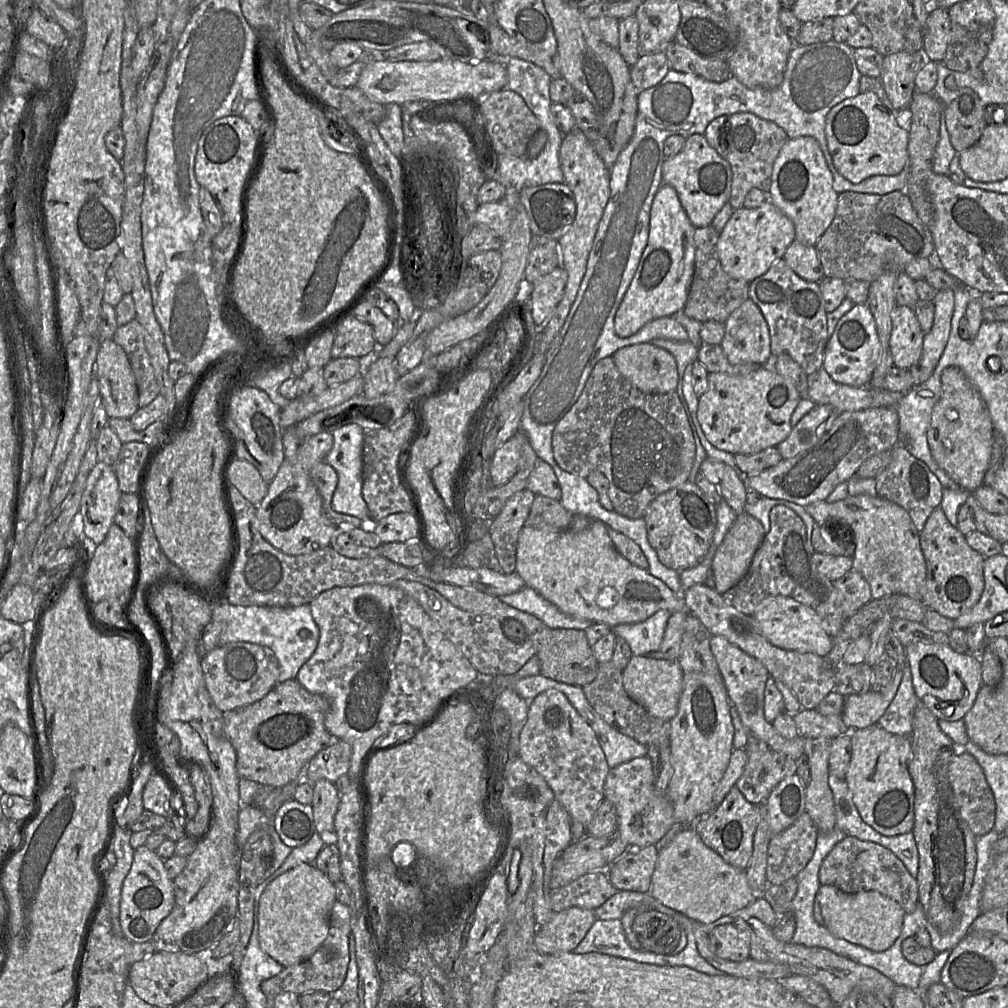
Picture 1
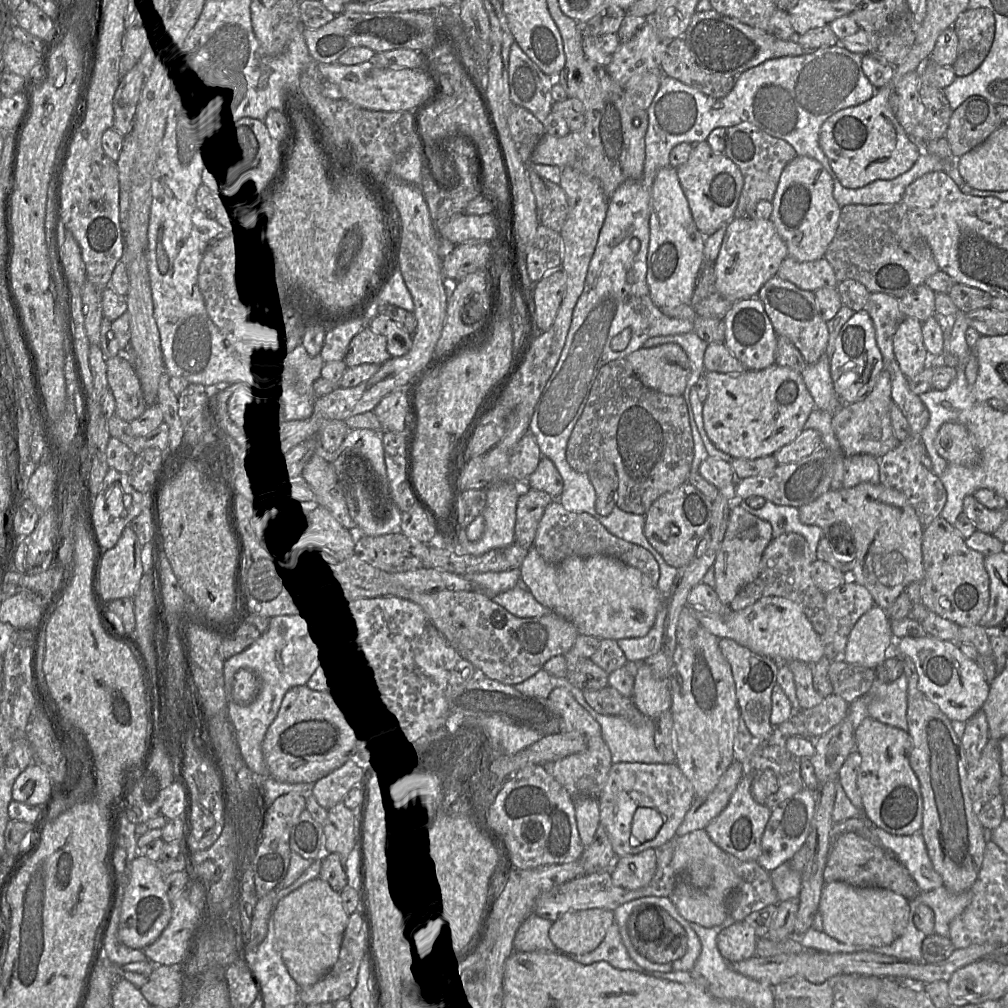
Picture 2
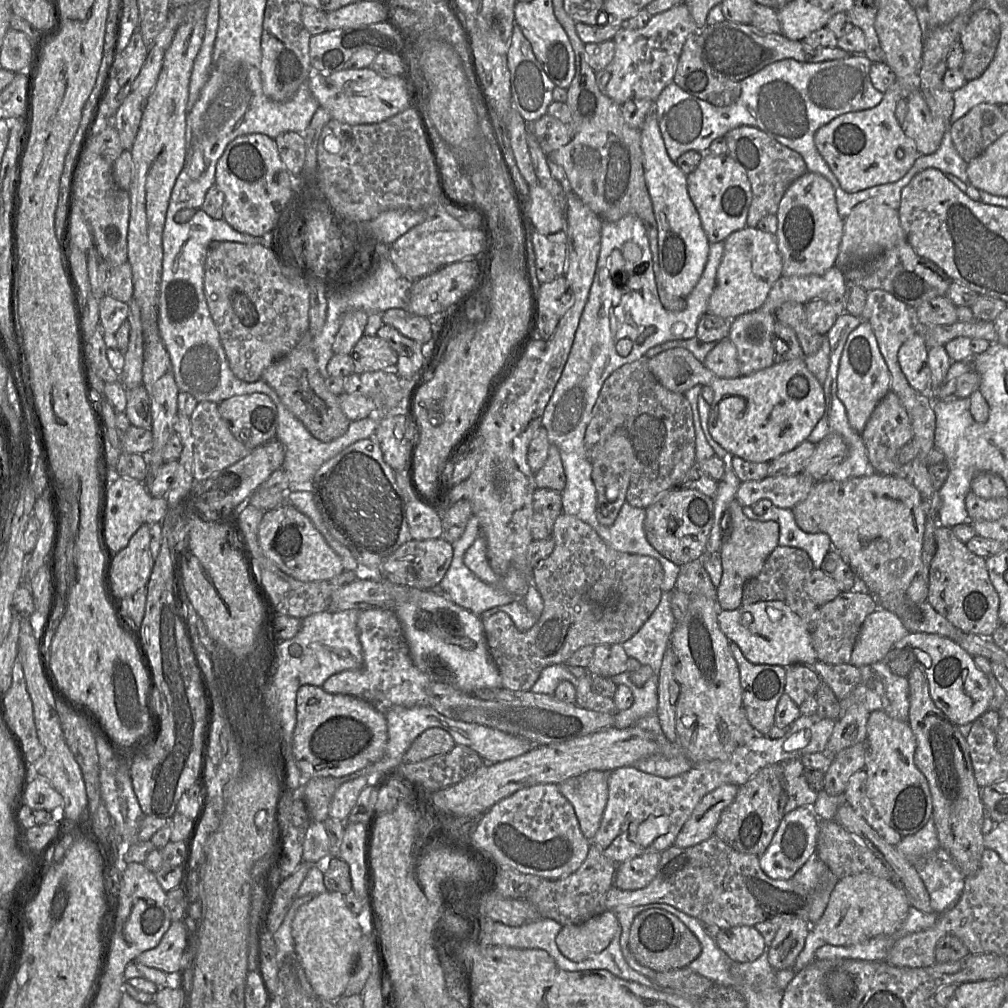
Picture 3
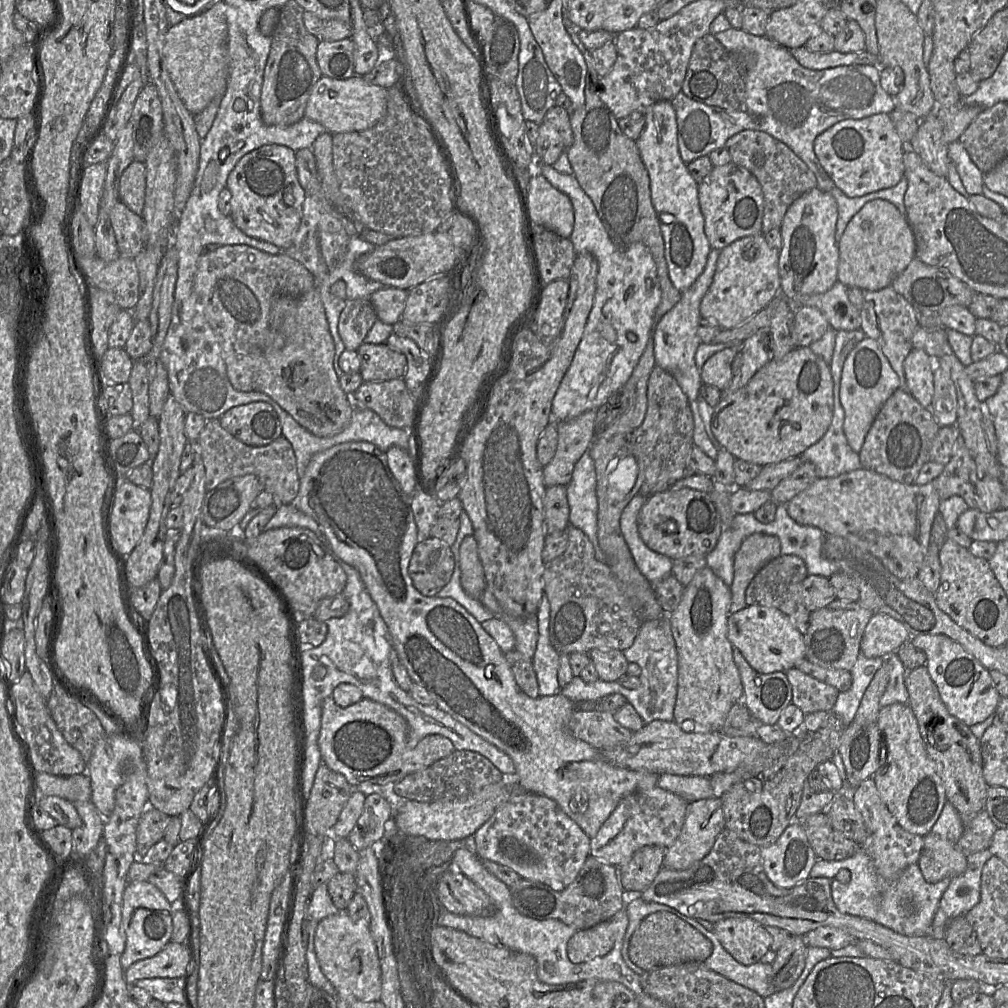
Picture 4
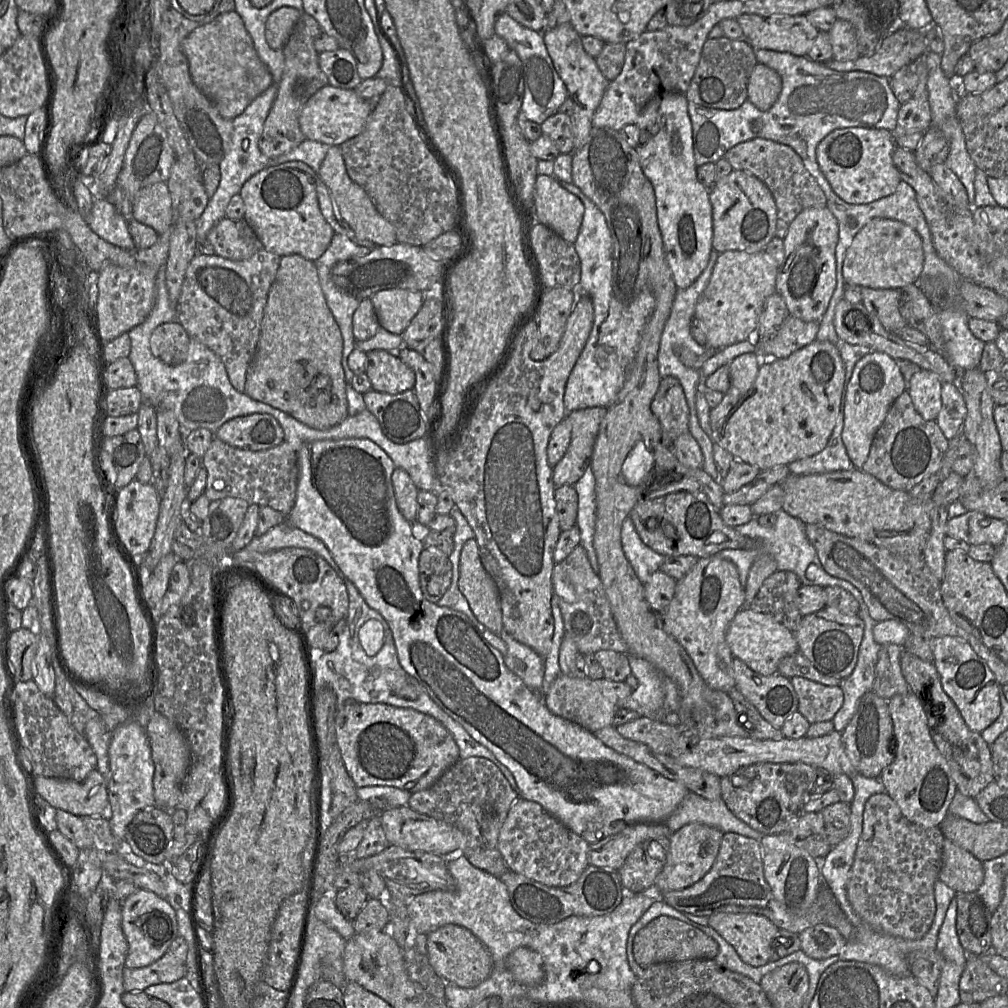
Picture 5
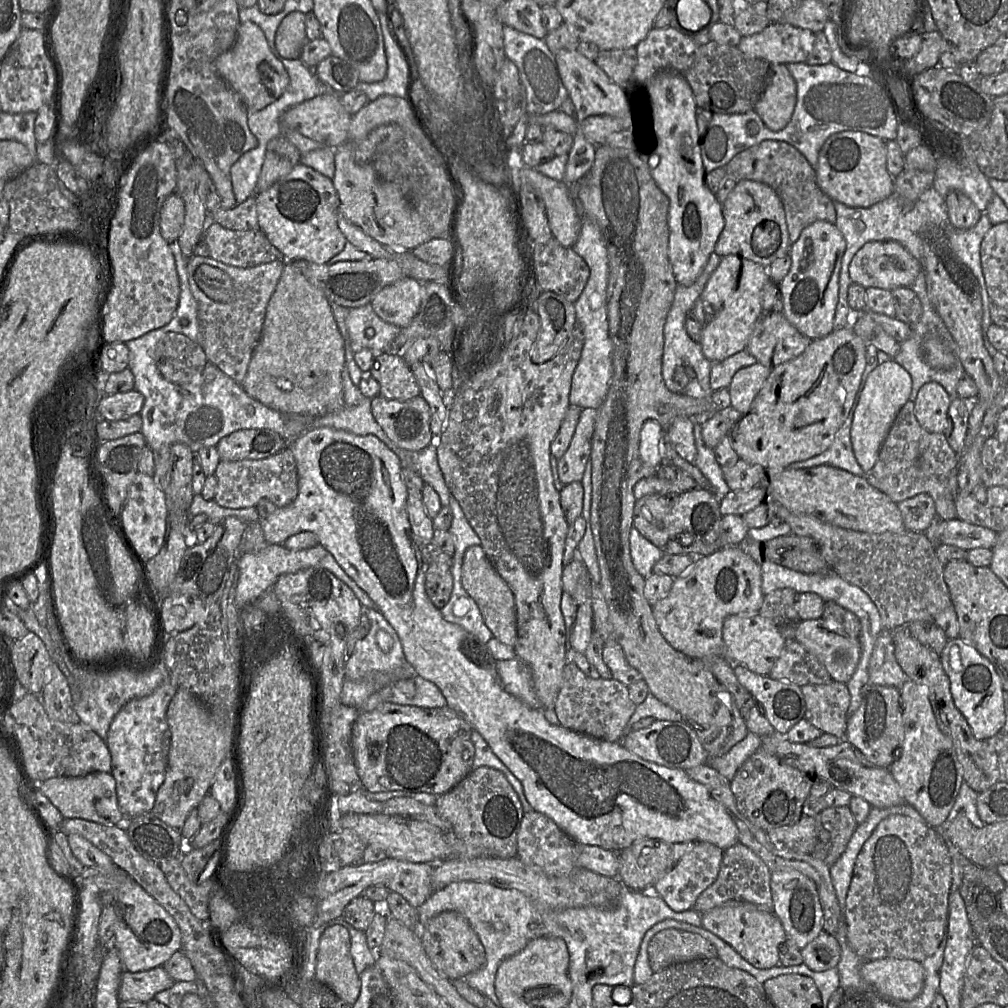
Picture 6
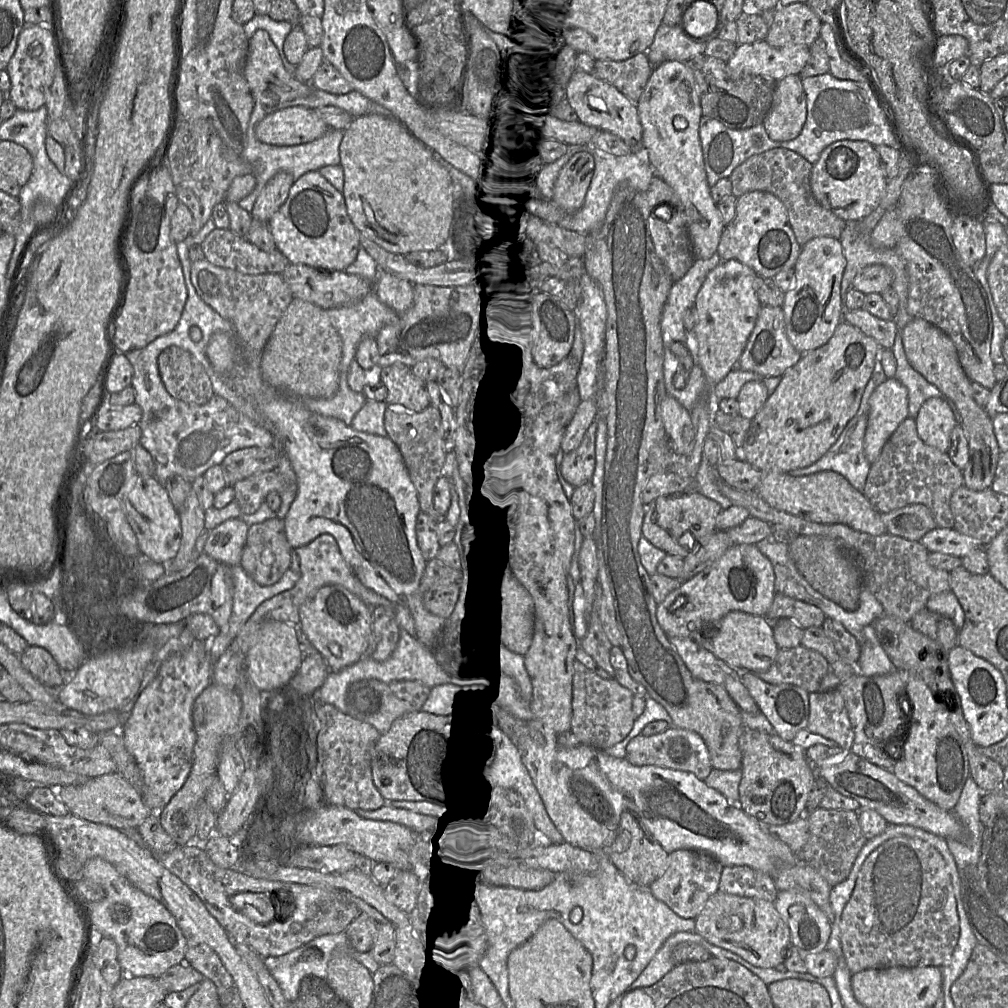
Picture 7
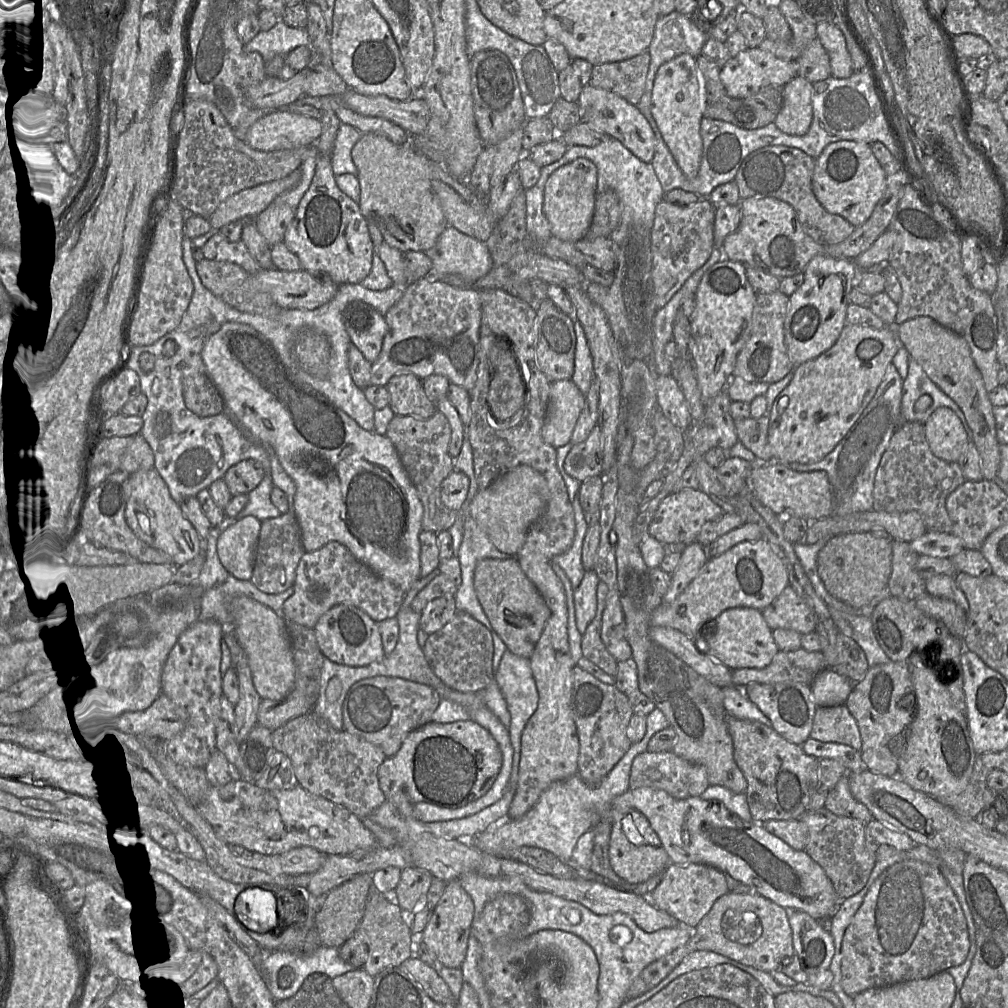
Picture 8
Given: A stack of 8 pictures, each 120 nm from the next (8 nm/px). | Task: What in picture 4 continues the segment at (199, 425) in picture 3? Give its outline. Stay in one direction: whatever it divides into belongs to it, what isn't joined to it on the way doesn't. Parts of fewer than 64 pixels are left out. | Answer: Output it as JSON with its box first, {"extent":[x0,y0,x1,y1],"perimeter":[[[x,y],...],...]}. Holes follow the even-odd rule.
{"extent":[198,419,300,504],"perimeter":[[[208,419],[198,441],[205,468],[206,492],[225,480],[253,474],[262,482],[263,490],[273,495],[274,504],[292,504],[297,497],[300,478],[296,457],[292,445],[285,437],[281,436],[265,446],[249,446],[224,429],[219,419]]]}

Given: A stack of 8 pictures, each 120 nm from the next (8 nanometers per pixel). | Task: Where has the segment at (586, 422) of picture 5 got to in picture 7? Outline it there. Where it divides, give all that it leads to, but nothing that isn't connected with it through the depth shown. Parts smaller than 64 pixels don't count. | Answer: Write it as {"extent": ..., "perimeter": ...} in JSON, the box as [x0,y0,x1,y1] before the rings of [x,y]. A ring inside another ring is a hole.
{"extent":[560,421,597,486],"perimeter":[[[593,421],[586,430],[579,446],[564,453],[560,470],[564,479],[573,486],[590,482],[595,469],[595,440],[597,422]]]}

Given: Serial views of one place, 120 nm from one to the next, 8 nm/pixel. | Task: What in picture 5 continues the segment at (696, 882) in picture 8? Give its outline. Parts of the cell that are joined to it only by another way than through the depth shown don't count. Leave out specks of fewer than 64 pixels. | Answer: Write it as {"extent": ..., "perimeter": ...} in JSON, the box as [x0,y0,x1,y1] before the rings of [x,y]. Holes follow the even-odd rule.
{"extent":[655,823,723,892],"perimeter":[[[689,823],[669,836],[670,847],[665,864],[655,881],[659,892],[681,890],[699,881],[712,867],[721,843],[723,832],[701,823]]]}

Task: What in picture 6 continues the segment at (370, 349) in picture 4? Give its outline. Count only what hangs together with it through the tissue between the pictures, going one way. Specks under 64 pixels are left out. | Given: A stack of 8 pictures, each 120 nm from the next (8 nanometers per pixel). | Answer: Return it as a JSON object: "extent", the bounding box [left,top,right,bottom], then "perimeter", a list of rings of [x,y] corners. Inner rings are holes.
{"extent":[370,353,421,401],"perimeter":[[[375,353],[370,375],[380,385],[380,395],[389,400],[407,401],[421,394],[420,386],[402,354]]]}

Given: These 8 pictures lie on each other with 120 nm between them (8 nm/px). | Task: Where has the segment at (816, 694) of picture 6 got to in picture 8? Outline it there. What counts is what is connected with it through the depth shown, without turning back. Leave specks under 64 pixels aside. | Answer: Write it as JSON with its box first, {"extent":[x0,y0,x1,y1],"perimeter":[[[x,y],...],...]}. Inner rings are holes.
{"extent":[810,704,862,750],"perimeter":[[[845,704],[817,706],[810,737],[821,742],[834,742],[861,750],[862,740],[856,720]]]}

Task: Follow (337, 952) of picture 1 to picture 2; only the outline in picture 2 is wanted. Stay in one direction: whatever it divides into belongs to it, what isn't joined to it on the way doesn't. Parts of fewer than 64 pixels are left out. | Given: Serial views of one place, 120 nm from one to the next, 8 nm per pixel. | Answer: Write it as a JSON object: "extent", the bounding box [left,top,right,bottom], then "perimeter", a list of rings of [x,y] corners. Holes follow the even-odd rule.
{"extent":[299,909,369,1005],"perimeter":[[[361,909],[360,912],[355,911],[349,915],[337,962],[318,982],[308,987],[300,987],[299,1002],[304,1005],[322,1002],[335,1003],[340,999],[348,998],[356,986],[360,963],[364,957],[368,961],[368,954],[369,938]]]}

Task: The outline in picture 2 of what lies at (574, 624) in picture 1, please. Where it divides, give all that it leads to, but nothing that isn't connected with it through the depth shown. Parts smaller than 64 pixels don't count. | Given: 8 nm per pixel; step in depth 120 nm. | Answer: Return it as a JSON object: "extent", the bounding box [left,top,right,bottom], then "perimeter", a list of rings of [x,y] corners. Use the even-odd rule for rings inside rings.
{"extent":[490,586,552,618],"perimeter":[[[519,586],[500,593],[490,600],[518,618],[542,617],[552,613],[540,605],[529,591],[523,590]]]}

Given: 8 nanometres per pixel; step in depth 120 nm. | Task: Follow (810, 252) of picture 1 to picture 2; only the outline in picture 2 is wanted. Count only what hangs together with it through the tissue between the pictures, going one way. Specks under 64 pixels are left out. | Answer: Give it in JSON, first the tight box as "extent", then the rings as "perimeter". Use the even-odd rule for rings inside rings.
{"extent":[776,256,839,292],"perimeter":[[[788,256],[782,261],[776,275],[811,292],[823,287],[837,288],[839,283],[832,266],[825,258],[800,262]]]}

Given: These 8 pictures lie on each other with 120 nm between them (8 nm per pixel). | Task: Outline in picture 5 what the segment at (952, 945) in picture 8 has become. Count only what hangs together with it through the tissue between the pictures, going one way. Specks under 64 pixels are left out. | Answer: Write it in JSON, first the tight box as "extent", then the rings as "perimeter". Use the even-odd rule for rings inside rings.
{"extent":[847,793,944,940],"perimeter":[[[887,793],[869,797],[847,885],[848,900],[866,925],[906,940],[921,939],[928,932],[936,911],[934,885],[941,869],[944,840],[939,827],[922,827],[908,820]]]}

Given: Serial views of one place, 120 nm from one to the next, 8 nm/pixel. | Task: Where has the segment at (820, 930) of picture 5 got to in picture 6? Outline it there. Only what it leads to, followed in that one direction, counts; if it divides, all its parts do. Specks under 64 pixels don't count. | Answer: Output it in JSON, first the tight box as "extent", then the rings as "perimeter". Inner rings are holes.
{"extent":[801,931,841,972],"perimeter":[[[822,931],[813,941],[801,949],[804,963],[815,972],[835,968],[840,960],[841,949],[833,934]]]}

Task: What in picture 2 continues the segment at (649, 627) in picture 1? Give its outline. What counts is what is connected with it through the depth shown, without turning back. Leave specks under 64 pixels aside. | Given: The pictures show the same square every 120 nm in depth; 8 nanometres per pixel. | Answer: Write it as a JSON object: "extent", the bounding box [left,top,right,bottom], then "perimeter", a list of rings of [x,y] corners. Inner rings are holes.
{"extent":[617,598,668,662],"perimeter":[[[667,598],[659,608],[655,622],[649,632],[640,638],[629,638],[617,640],[619,648],[629,662],[645,661],[648,657],[662,650],[664,623],[668,614]]]}

